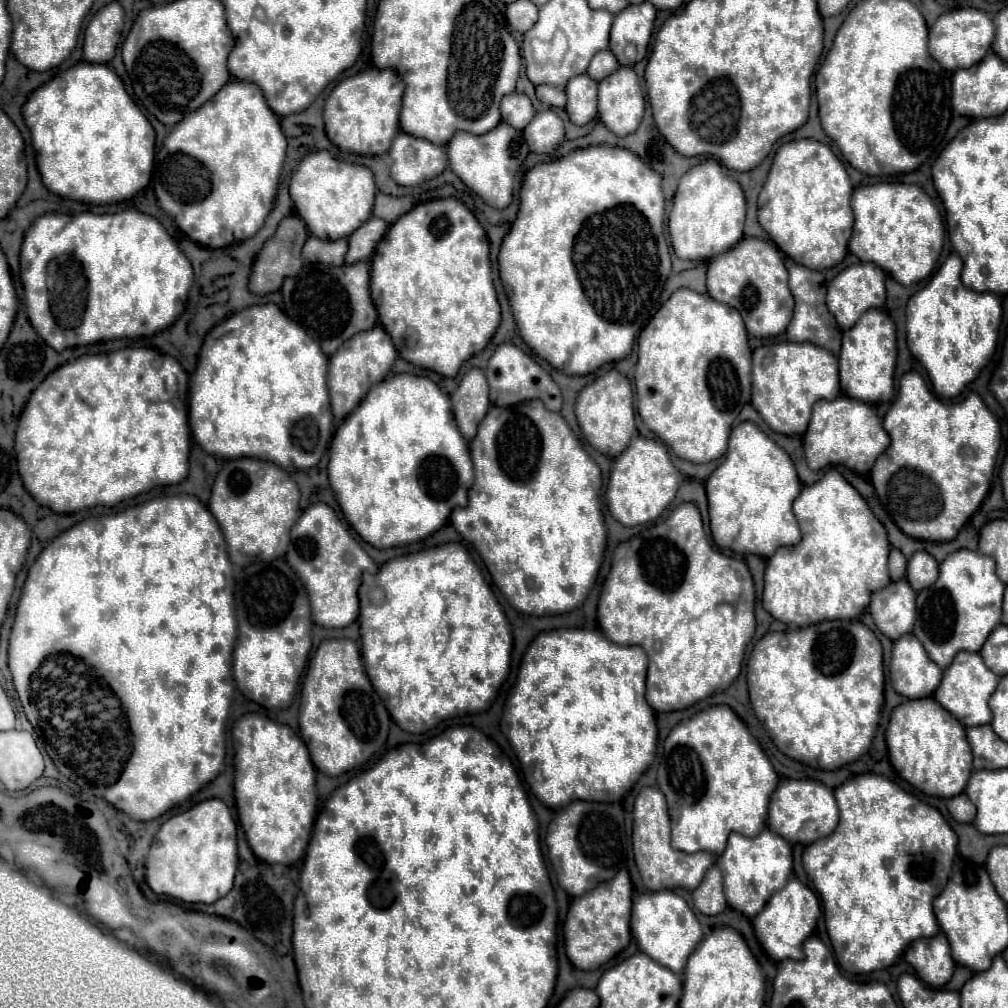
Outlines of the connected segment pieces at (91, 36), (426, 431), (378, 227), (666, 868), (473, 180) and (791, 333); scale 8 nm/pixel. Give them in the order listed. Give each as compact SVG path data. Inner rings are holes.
M118 1L102 7L84 31L84 59L88 63L110 63L116 55L124 27L124 11Z
M400 373L376 383L360 407L338 427L330 445L328 477L336 501L354 531L366 543L388 549L430 537L448 521L454 507L464 507L474 467L468 443L456 427L450 399L432 379Z
M372 217L368 219L368 223L364 223L364 227L360 227L360 231L354 231L348 239L350 249L346 255L346 265L358 263L358 261L368 261L378 245L378 241L386 235L388 231L388 223Z
M644 787L634 803L634 831L632 831L632 847L636 867L644 885L650 891L676 889L684 887L688 891L696 889L704 877L704 873L714 865L712 853L682 853L672 849L670 845L670 817L664 793L658 787Z
M500 123L488 135L480 137L466 131L458 131L446 145L446 151L450 159L450 169L460 177L460 181L468 189L472 189L478 197L482 197L490 207L506 209L512 203L514 175L518 173L520 165L528 155L528 145L524 143L520 131L508 127L508 123Z
M790 265L788 269L790 273L790 291L796 299L796 307L794 307L794 317L788 325L788 339L790 341L808 341L808 343L814 343L814 345L820 345L828 351L832 351L834 355L840 353L840 337L842 337L842 329L836 325L832 313L828 311L826 307L826 279L824 279L824 273L822 271L814 271L814 269L808 269L804 265Z

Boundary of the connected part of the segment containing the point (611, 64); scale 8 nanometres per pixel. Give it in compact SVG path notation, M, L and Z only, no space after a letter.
M606 49L606 51L600 51L600 53L594 55L594 59L592 59L590 67L588 67L588 75L592 75L592 79L600 81L600 79L612 75L618 67L620 67L620 63L612 55L612 51Z

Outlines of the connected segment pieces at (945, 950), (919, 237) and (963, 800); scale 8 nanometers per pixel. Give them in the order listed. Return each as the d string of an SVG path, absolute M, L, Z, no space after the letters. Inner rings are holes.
M944 933L928 939L916 939L916 943L912 943L908 949L906 961L918 971L918 977L932 987L944 987L950 981L956 965Z
M890 182L860 186L853 192L851 207L856 219L854 219L854 231L852 231L852 239L850 239L848 247L849 251L852 251L860 261L872 261L872 263L884 267L884 271L890 273L902 285L918 283L932 273L932 269L940 257L940 251L942 251L945 224L938 207L918 185Z
M964 793L948 799L948 811L960 823L972 823L976 817L976 807L968 799L968 795L964 795Z

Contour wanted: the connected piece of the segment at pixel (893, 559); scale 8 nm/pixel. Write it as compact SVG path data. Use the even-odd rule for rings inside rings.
M892 549L892 551L890 551L890 563L888 563L888 569L890 569L890 577L892 577L892 581L896 581L896 579L904 579L906 557L902 555L902 551L898 551L898 549Z

